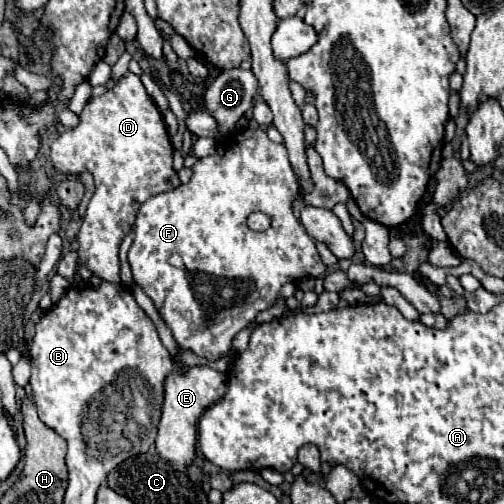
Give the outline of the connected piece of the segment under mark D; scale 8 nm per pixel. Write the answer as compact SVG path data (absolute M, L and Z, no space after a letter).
M127 72L117 84L101 96L91 96L85 104L83 112L79 114L79 126L65 130L51 146L51 160L59 174L65 176L79 176L81 172L91 172L95 180L95 196L91 198L87 212L83 216L83 224L79 228L79 260L87 266L95 276L107 282L121 282L119 280L119 246L123 238L129 234L131 224L135 222L137 208L151 196L177 188L179 176L173 170L173 144L169 140L167 126L163 116L151 96L145 92L137 74Z

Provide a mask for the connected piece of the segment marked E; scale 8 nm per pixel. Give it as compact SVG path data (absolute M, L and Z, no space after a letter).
M209 366L199 368L187 368L185 374L179 374L177 370L169 374L165 382L165 402L163 402L163 414L159 422L159 432L155 440L157 454L167 460L177 470L184 471L186 466L191 466L195 460L195 448L197 448L197 422L201 414L219 402L225 396L227 390L227 376L219 374L217 370Z

